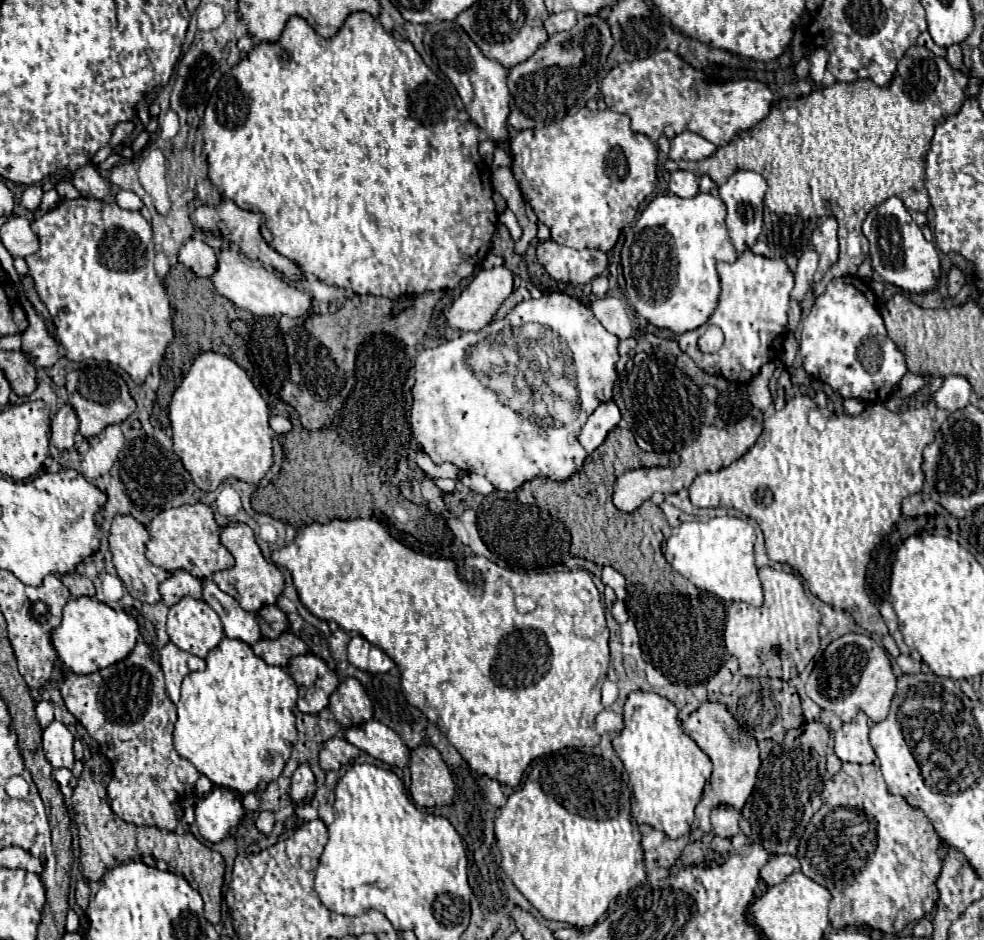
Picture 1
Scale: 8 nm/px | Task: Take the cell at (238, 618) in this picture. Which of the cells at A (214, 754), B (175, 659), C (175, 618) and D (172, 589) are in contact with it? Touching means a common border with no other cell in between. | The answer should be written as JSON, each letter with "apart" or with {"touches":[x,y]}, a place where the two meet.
{"A":{"touches":[238,639]},"B":"apart","C":{"touches":[218,615]},"D":{"touches":[200,590]}}

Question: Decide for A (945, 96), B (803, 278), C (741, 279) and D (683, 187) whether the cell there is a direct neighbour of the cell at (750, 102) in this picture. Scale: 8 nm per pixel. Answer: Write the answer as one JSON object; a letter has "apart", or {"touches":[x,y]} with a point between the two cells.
{"A":{"touches":[751,127]},"B":"apart","C":"apart","D":"apart"}

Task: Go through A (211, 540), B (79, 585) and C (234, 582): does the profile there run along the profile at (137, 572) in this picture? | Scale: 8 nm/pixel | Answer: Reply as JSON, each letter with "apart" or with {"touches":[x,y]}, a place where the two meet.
{"A":{"touches":[147,557]},"B":"apart","C":"apart"}

